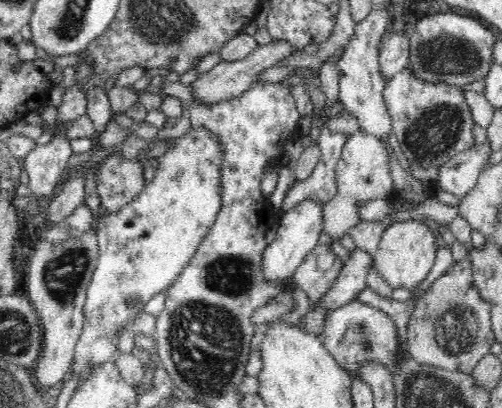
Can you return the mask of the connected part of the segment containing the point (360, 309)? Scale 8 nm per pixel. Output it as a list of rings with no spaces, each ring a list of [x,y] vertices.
[[[357,299],[335,309],[326,319],[323,327],[325,349],[332,353],[346,372],[355,376],[361,363],[372,361],[382,363],[391,374],[395,371],[395,361],[399,359],[399,338],[393,320],[380,309],[371,307]]]

